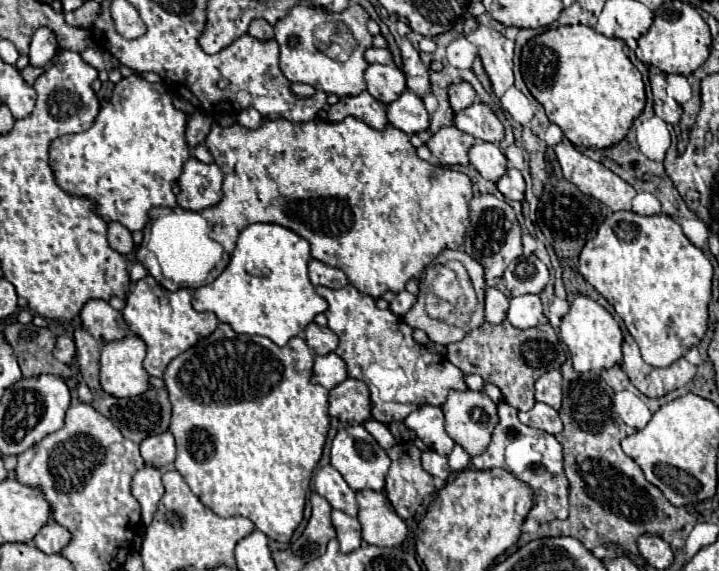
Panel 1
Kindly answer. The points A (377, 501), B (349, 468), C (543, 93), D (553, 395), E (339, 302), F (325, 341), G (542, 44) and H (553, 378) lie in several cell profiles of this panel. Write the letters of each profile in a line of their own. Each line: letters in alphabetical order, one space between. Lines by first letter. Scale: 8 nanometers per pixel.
A
B
C G
D H
E
F

